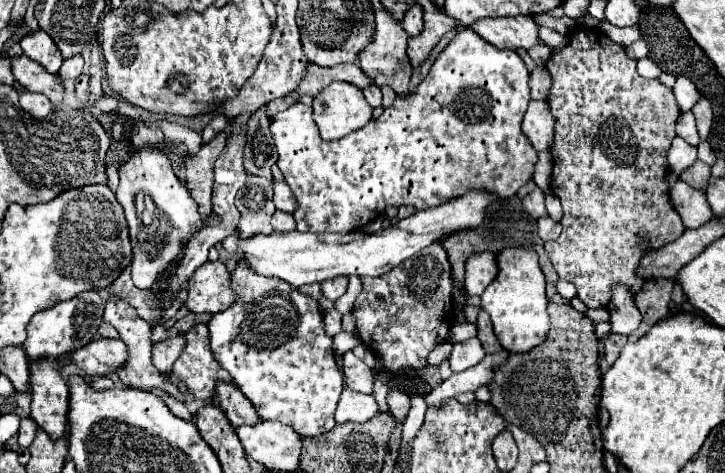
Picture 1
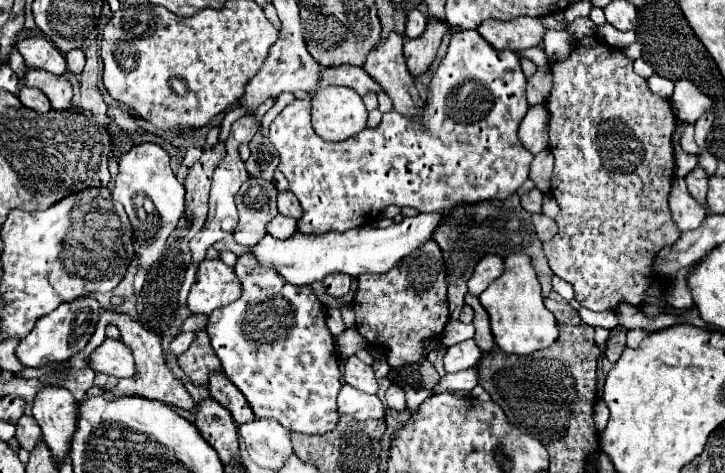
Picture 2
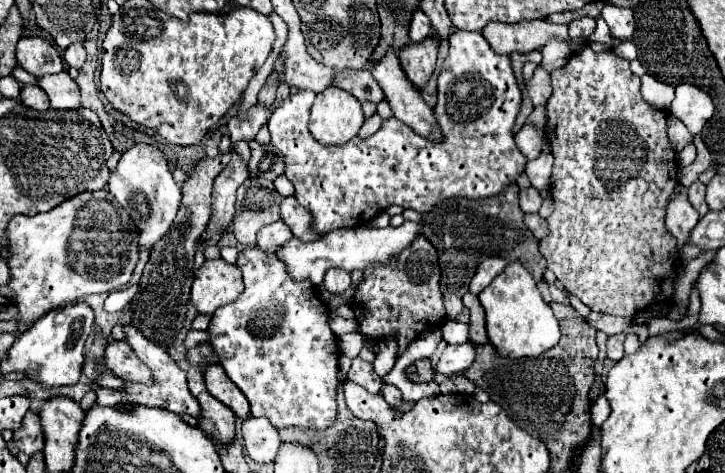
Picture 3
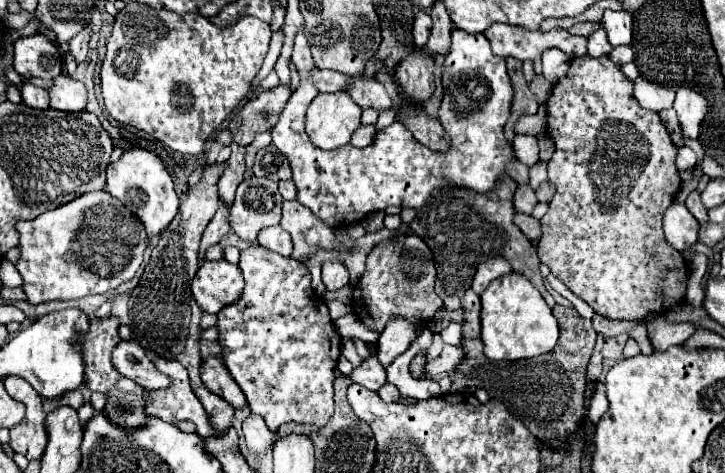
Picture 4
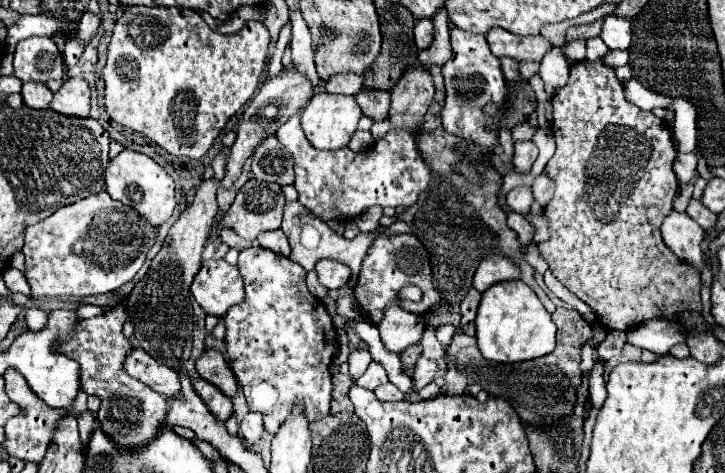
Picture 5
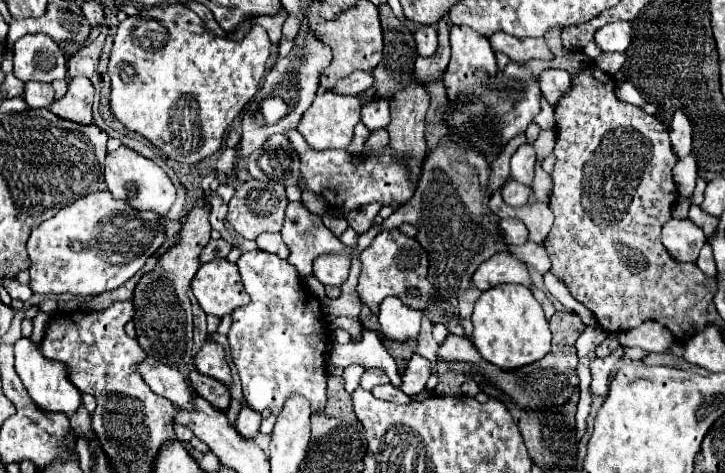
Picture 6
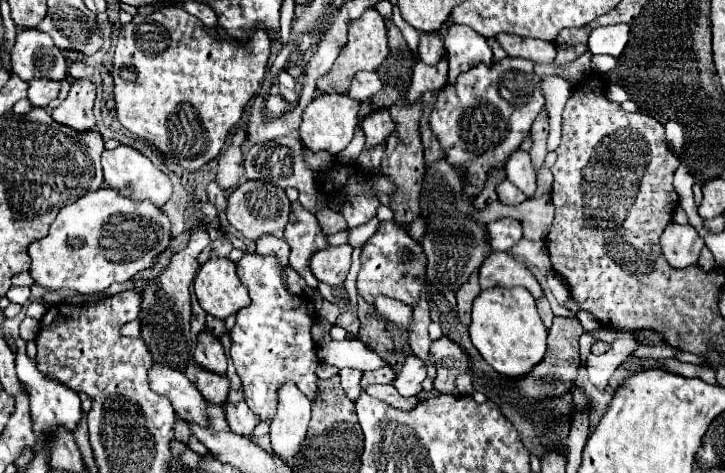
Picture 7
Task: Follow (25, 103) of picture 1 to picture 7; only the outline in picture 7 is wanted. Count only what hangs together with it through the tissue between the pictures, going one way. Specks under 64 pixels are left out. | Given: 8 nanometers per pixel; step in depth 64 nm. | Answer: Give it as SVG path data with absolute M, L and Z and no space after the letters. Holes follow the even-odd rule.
M38 78L38 80L32 80L30 82L30 88L28 88L28 100L34 104L34 106L48 106L48 102L52 102L60 92L60 82L56 80L46 80L46 78Z

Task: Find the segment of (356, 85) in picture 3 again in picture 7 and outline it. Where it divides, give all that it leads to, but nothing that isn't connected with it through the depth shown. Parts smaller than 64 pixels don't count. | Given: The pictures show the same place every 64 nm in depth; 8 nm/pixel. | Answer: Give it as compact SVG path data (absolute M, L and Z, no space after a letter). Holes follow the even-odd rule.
M372 112L372 116L368 116L368 120L362 122L362 130L366 136L364 148L370 150L370 148L376 148L378 144L384 144L394 132L394 128L396 126L392 124L392 118L388 112Z

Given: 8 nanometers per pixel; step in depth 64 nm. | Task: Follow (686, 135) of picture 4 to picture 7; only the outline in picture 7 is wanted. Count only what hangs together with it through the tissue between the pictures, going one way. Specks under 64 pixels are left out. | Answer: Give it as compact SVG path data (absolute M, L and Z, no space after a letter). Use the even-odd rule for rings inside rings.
M666 122L664 128L666 128L668 146L670 146L676 154L682 154L682 148L684 148L684 128L682 128L678 122Z

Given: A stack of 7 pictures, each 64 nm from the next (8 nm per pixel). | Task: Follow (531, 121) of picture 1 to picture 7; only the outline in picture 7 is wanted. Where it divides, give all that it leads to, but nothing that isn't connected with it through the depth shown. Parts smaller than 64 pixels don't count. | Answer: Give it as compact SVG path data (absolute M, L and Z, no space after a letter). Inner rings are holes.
M516 150L510 160L506 162L506 178L518 186L528 198L534 196L536 192L536 172L532 168L532 162L530 162L530 154L528 152L522 152L522 150Z

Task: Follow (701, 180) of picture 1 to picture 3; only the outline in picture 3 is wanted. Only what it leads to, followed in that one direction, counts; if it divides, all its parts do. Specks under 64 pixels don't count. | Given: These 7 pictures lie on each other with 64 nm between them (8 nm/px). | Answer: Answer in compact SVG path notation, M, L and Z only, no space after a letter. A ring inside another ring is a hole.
M694 182L690 188L688 188L688 198L690 198L690 204L698 210L700 216L704 216L708 212L708 206L704 202L704 192L706 192L706 186L702 182Z

